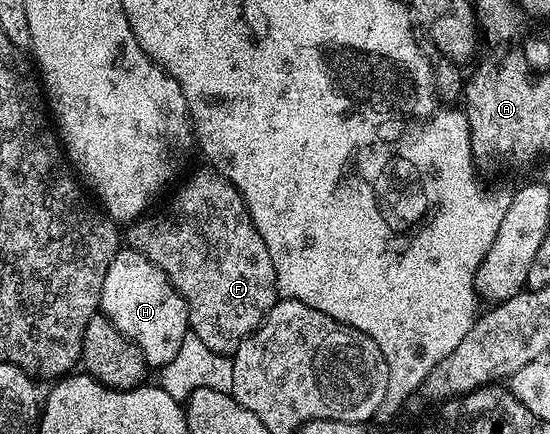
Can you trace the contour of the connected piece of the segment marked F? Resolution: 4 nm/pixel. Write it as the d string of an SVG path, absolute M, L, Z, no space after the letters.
M216 170L197 172L177 193L162 212L154 211L128 225L128 247L142 252L167 274L175 290L185 300L189 327L211 350L232 354L245 339L265 321L265 315L279 299L277 275L267 254L267 246L255 230L239 190Z

